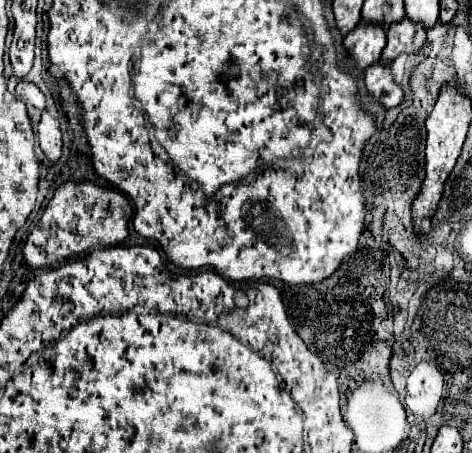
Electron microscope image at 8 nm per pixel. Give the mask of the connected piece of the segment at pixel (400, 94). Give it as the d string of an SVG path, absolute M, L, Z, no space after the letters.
M390 63L384 65L370 65L366 69L366 77L364 77L366 89L380 99L380 103L390 109L396 107L404 101L404 91L402 87L394 81L394 75L390 71Z

